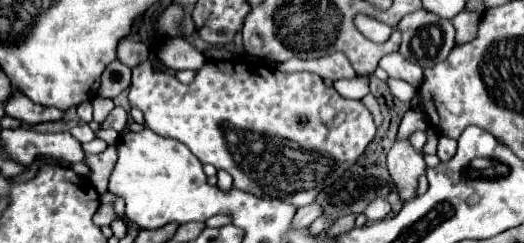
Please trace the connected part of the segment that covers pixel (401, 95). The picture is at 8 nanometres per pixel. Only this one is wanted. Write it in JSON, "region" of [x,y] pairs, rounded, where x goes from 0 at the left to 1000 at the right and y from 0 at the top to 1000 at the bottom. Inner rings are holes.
{"region":[[[740,321],[740,329],[737,329],[737,346],[740,346],[744,379],[748,379],[760,412],[767,412],[767,420],[782,420],[782,412],[786,412],[786,395],[790,395],[790,379],[794,379],[794,362],[790,362],[790,354],[782,354],[779,337],[767,337],[767,329]]]}

